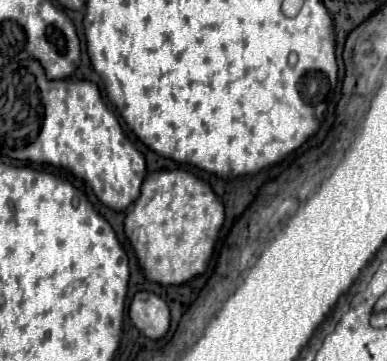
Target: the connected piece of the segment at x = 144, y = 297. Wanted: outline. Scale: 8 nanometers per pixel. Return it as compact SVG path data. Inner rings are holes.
M138 291L128 309L130 321L148 339L162 339L170 329L170 311L164 299L150 291Z

